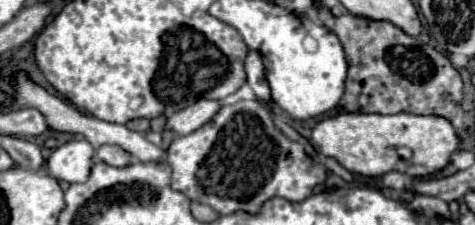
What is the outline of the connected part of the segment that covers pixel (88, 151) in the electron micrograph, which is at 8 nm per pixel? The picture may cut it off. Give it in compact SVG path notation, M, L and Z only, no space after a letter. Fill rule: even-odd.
M71 140L53 150L47 160L47 172L55 180L65 180L69 184L85 182L93 166L93 154L95 150L87 140Z

